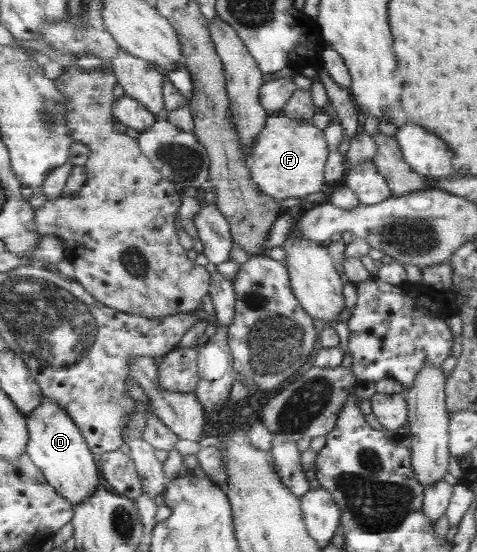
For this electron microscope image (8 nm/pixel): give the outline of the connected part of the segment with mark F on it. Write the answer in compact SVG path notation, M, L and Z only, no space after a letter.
M285 110L269 116L267 128L261 132L251 157L252 176L260 188L277 200L303 199L309 194L326 192L330 188L326 178L331 149L325 129L317 128L312 120L289 118Z

